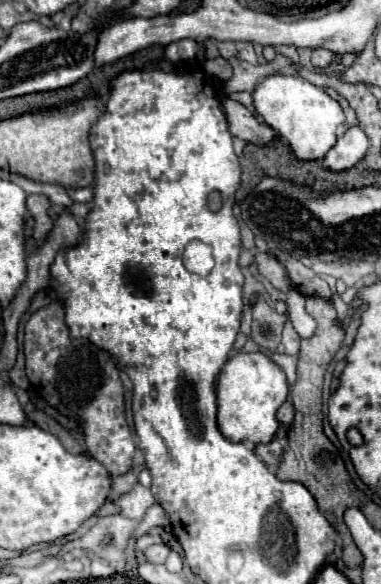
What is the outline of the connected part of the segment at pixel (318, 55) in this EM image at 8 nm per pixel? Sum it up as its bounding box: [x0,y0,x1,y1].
[312,48,338,68]

